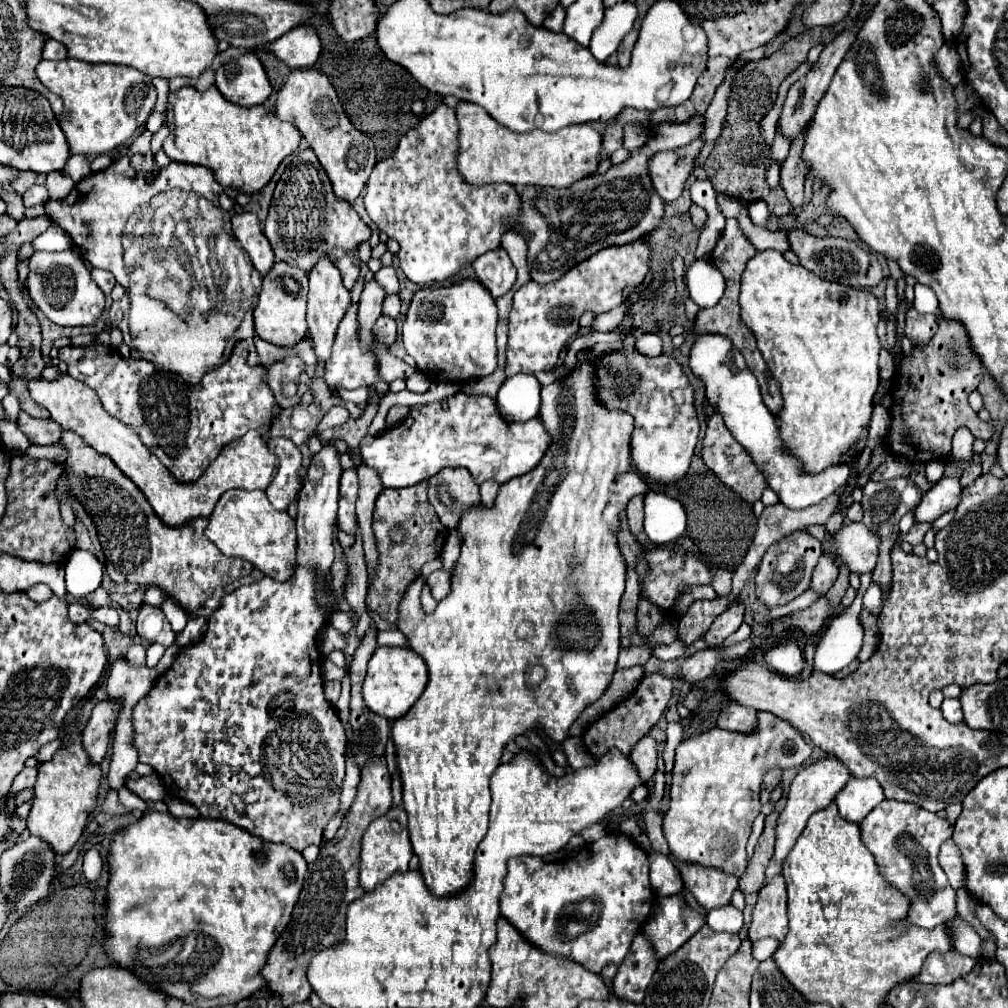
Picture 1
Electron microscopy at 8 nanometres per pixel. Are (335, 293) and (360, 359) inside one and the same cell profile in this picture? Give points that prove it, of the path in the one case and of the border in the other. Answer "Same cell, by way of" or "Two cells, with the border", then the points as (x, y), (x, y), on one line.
Two cells, with the border (325, 363), (331, 357), (339, 323), (341, 323), (345, 313), (347, 313), (352, 304)

